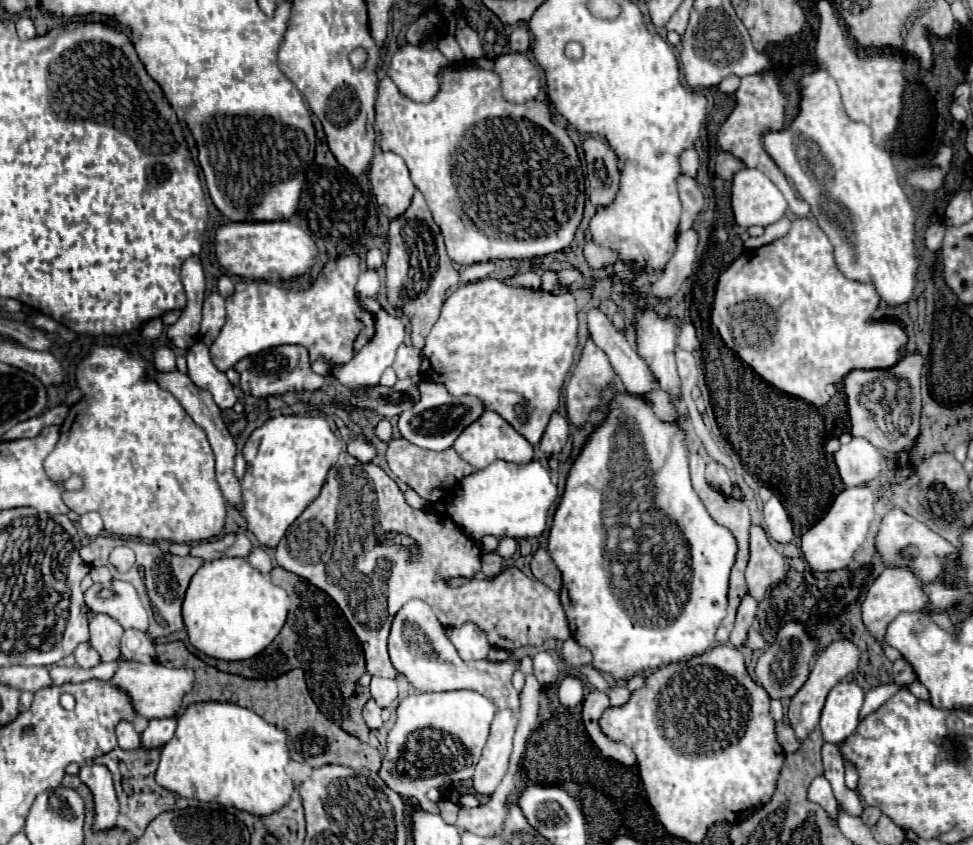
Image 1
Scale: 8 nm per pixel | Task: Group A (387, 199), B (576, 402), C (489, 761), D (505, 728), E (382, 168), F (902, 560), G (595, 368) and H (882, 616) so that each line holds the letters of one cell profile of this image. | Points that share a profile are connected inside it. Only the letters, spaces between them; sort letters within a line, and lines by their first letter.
A E
B G
C D
F
H

